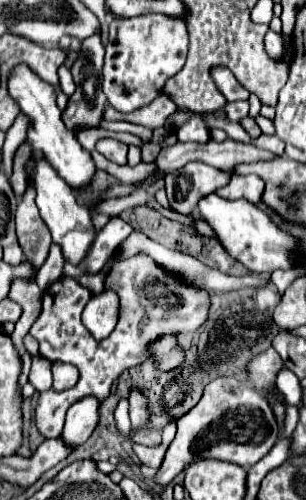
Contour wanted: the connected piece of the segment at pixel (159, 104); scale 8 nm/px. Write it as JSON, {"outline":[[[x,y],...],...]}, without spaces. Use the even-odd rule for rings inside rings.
{"outline":[[[165,94],[157,96],[153,102],[149,102],[147,106],[141,106],[129,114],[121,114],[117,112],[115,108],[107,106],[105,110],[105,120],[125,120],[125,122],[131,122],[131,124],[139,124],[139,126],[145,126],[145,128],[159,128],[163,126],[163,122],[167,120],[169,114],[173,114],[177,110],[177,106],[173,104],[173,100],[169,100]]]}

